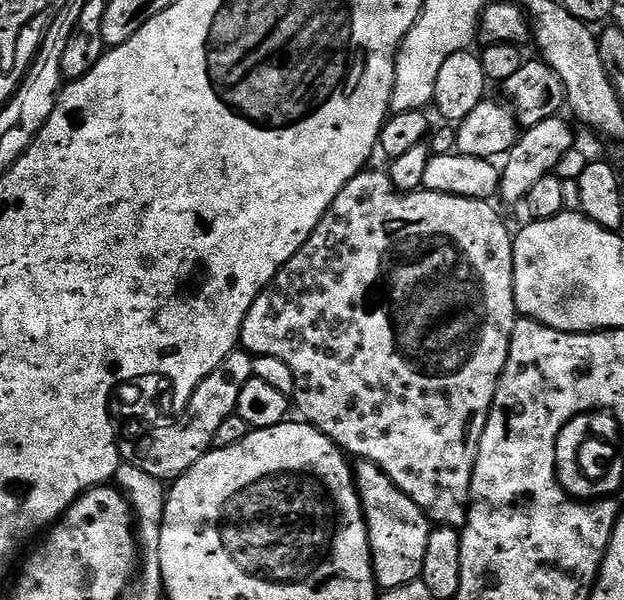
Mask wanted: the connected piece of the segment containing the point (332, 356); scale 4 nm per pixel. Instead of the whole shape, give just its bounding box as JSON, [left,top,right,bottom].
[239,169,517,529]

